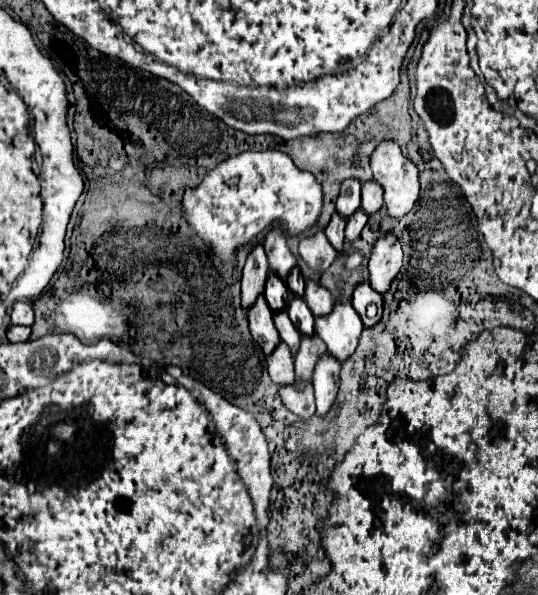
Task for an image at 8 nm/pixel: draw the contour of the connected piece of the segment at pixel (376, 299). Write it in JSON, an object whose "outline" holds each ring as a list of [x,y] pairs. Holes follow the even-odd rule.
{"outline":[[[367,282],[359,284],[359,288],[353,292],[353,308],[357,308],[357,314],[361,316],[365,328],[373,328],[381,320],[381,306],[383,306],[381,294],[377,296],[377,292]],[[371,304],[375,304],[375,308],[377,308],[377,314],[373,318],[367,316],[367,308]]]}

